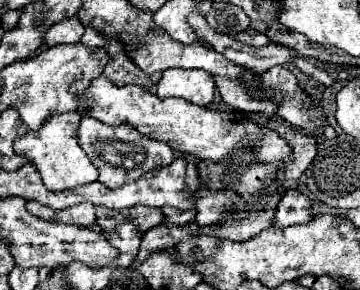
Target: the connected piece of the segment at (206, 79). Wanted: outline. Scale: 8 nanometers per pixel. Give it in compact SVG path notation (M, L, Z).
M170 69L158 81L158 97L182 97L194 105L208 105L214 97L214 77L206 71Z

